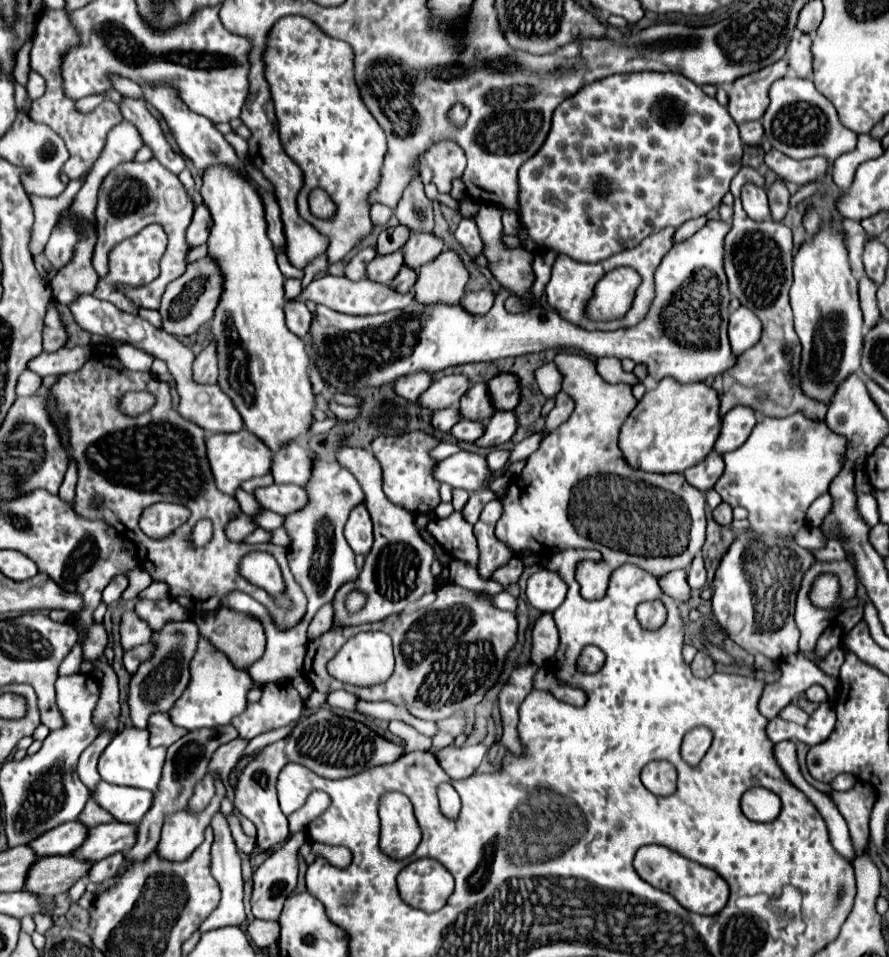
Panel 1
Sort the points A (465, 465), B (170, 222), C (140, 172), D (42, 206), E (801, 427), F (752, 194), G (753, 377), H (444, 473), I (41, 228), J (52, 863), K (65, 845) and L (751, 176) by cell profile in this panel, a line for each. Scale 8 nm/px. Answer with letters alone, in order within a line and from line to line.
A H
B C
D I
E
F
G
J
K
L

